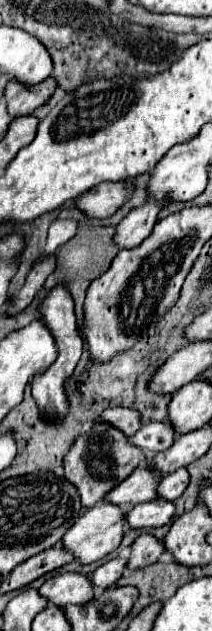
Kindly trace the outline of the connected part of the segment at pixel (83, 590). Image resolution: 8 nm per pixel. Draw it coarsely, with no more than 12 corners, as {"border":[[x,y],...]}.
{"border":[[64,572],[38,590],[62,610],[94,598],[88,576]]}

